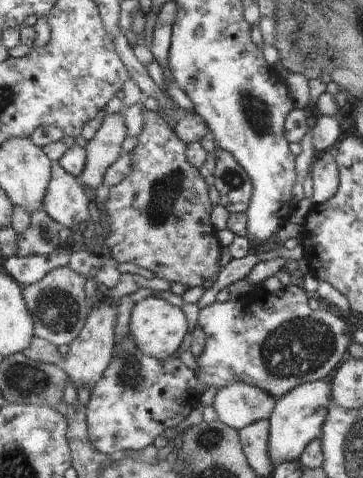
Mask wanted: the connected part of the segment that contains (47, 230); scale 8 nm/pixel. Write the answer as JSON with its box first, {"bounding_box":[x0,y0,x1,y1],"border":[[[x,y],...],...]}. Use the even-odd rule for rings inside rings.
{"bounding_box":[17,210,62,258],"border":[[[45,210],[31,212],[29,227],[17,235],[17,258],[45,256],[60,249],[62,244],[59,239],[59,231],[61,229],[62,225],[51,219]]]}

